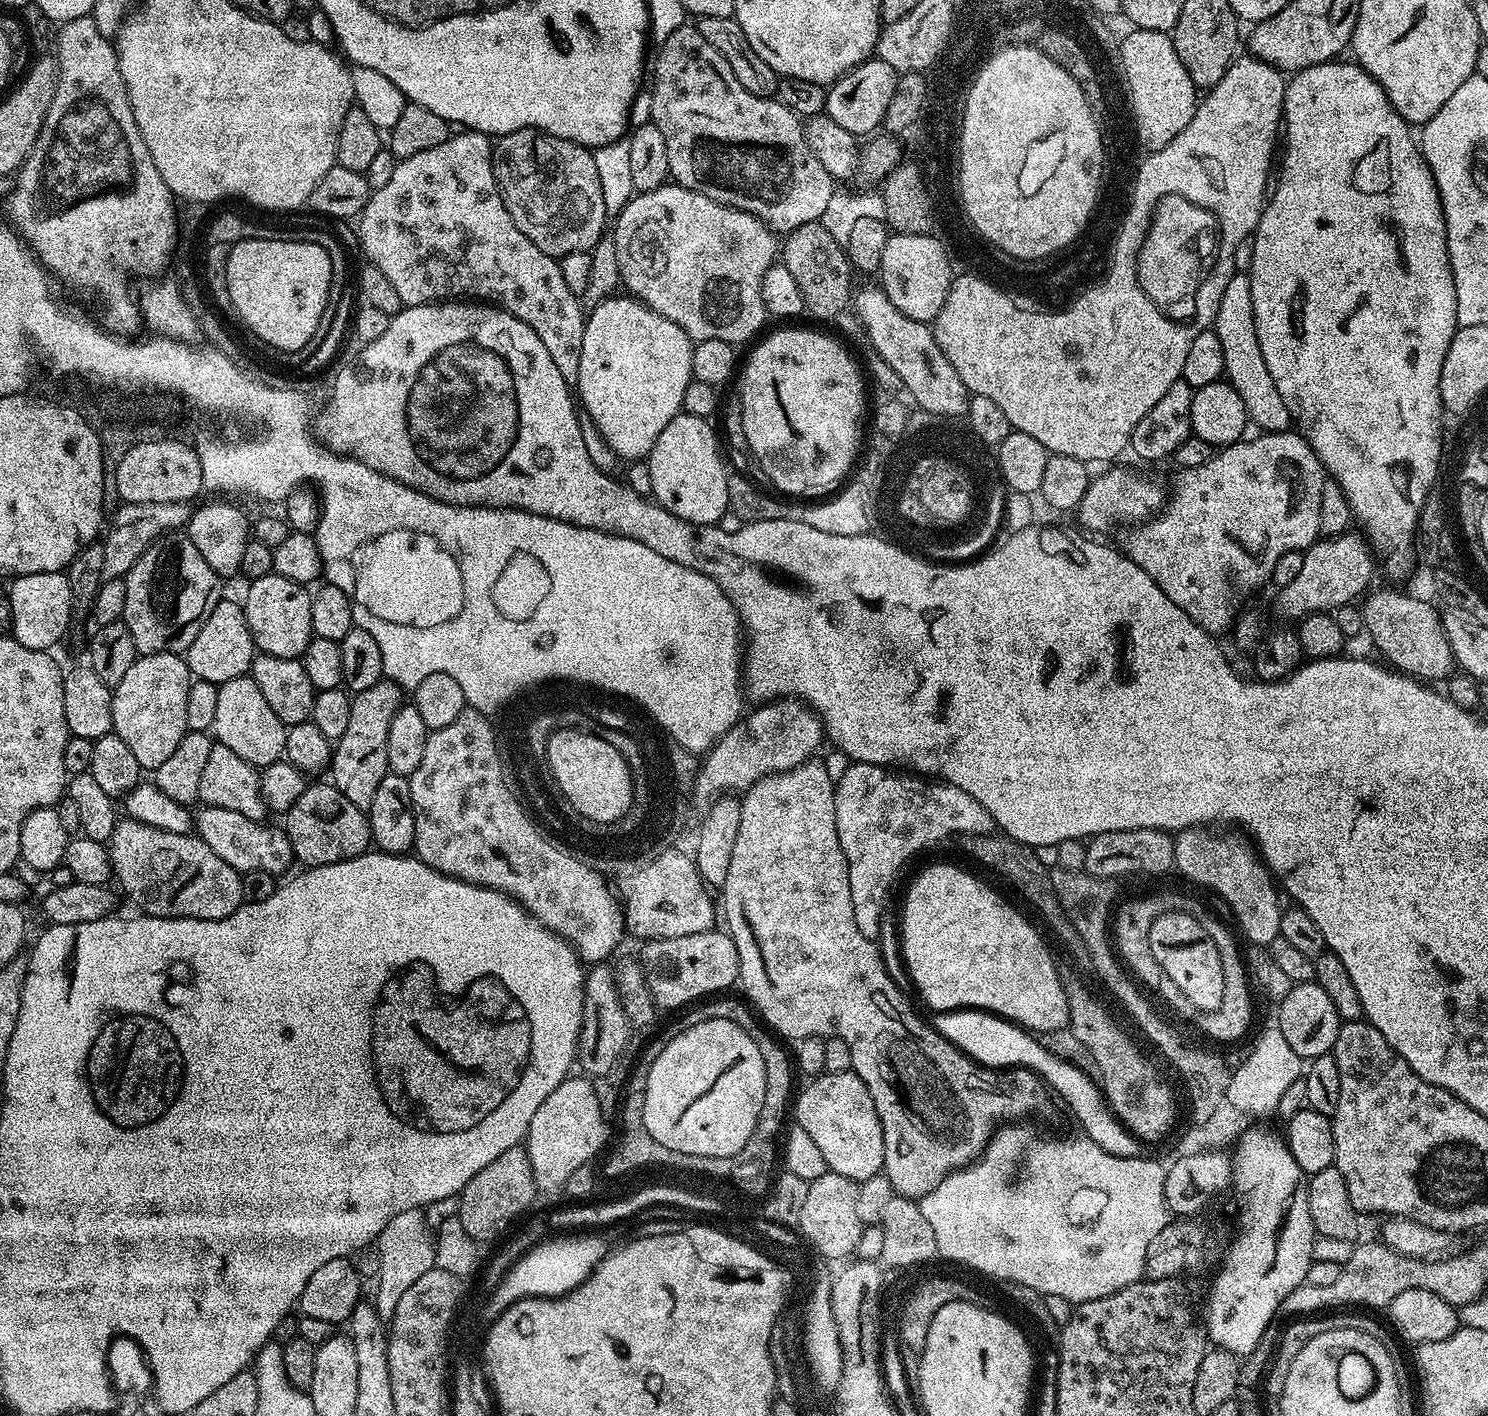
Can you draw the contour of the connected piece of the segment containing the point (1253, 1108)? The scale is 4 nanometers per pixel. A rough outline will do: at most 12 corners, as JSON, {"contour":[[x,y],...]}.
{"contour":[[1279,1027],[1229,1075],[1226,1098],[1270,1114],[1299,1081],[1302,1058]]}

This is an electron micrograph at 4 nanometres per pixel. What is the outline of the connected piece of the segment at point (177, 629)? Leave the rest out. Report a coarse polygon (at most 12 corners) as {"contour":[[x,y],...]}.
{"contour":[[180,530],[123,577],[140,656],[187,653],[221,576]]}

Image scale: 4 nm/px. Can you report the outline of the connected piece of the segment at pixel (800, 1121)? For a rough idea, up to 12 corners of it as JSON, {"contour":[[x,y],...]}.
{"contour":[[824,1072],[794,1100],[828,1171],[882,1172],[882,1122],[855,1072]]}

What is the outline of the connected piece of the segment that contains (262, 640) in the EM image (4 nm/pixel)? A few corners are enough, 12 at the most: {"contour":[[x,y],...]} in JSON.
{"contour":[[275,574],[242,603],[257,649],[303,657],[312,592]]}

